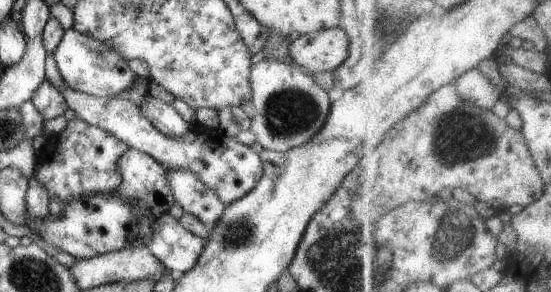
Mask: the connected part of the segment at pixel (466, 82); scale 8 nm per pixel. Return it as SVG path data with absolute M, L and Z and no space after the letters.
M478 68L464 74L457 80L460 94L464 100L476 104L487 110L494 110L498 104L501 104L503 90L500 90L492 77L486 76Z

